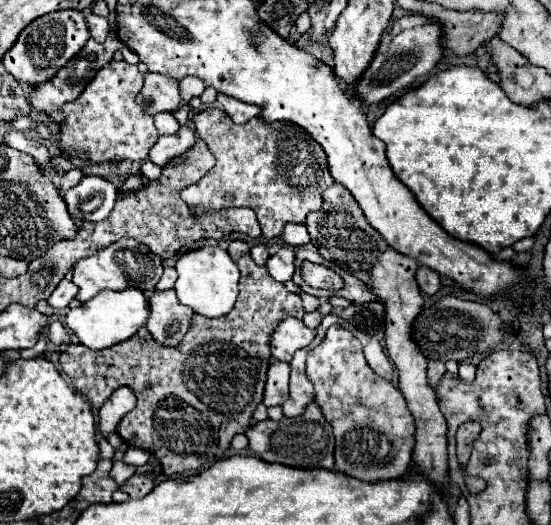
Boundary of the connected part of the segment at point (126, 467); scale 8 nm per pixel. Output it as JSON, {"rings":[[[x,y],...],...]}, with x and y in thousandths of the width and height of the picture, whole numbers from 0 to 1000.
{"rings":[[[214,876],[214,880],[207,880],[207,888],[203,888],[203,895],[200,895],[200,907],[203,907],[214,922],[225,922],[243,899],[247,899],[247,888],[236,888],[236,884]]]}

